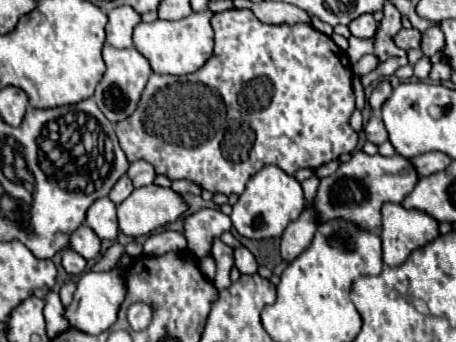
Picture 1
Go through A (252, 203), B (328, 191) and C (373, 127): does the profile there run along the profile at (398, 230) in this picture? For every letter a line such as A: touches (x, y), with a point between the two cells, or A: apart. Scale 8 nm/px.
A: apart
B: touches (380, 212)
C: apart

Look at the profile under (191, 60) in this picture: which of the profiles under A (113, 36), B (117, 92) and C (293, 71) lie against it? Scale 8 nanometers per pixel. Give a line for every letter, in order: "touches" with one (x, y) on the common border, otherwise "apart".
A: touches (133, 31)
B: touches (144, 56)
C: touches (202, 64)

